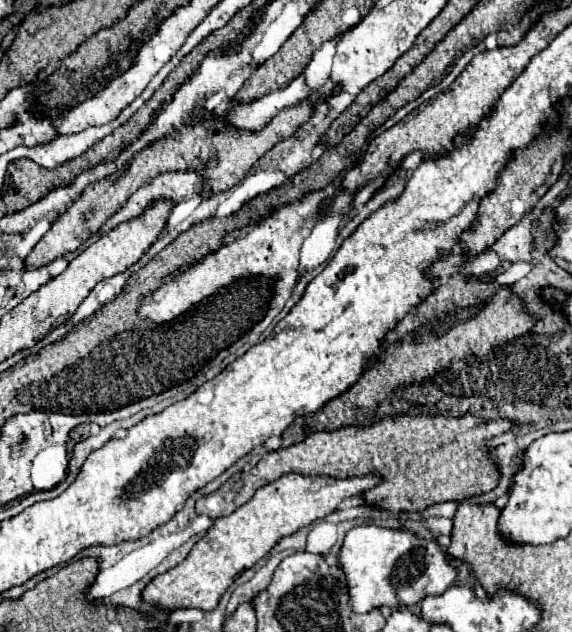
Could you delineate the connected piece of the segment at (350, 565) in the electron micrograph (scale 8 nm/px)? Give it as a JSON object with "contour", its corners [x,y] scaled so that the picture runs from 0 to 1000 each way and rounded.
{"contour":[[[631,829],[607,842],[593,889],[610,921],[614,959],[628,972],[666,959],[722,959],[750,940],[774,940],[802,905],[764,854],[733,851],[712,835],[666,835],[656,829]]]}

